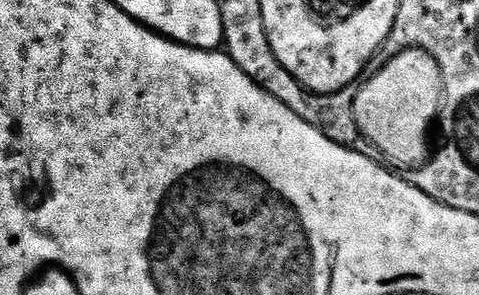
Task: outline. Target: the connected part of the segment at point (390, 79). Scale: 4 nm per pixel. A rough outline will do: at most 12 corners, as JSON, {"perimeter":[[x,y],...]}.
{"perimeter":[[427,51],[390,58],[354,95],[362,136],[424,166],[444,101]]}

